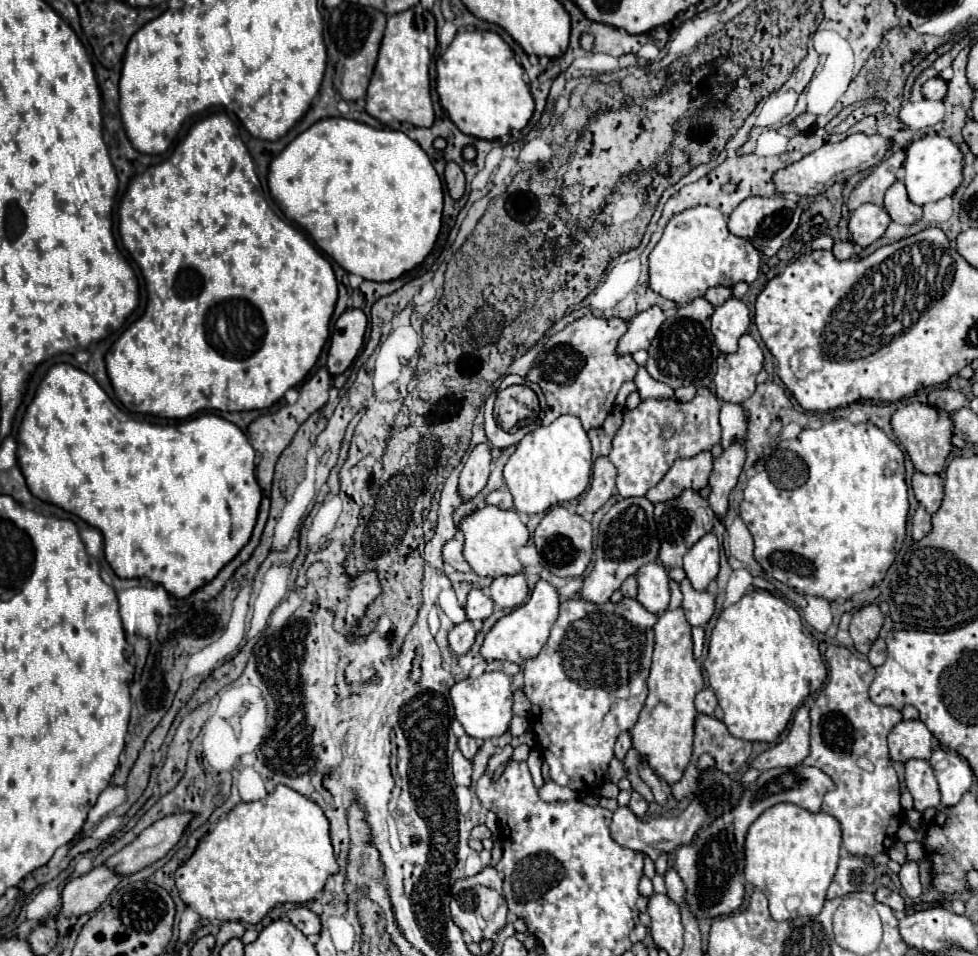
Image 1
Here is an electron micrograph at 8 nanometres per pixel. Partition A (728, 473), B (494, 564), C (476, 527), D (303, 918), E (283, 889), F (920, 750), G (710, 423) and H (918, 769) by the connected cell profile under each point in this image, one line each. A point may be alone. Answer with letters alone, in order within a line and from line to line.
A
B C
D
E
F
G
H

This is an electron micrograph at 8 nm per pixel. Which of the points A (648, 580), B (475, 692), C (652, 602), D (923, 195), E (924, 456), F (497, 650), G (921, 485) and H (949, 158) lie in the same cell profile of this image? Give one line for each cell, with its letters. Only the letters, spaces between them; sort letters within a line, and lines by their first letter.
A C
B
D H
E
F
G

